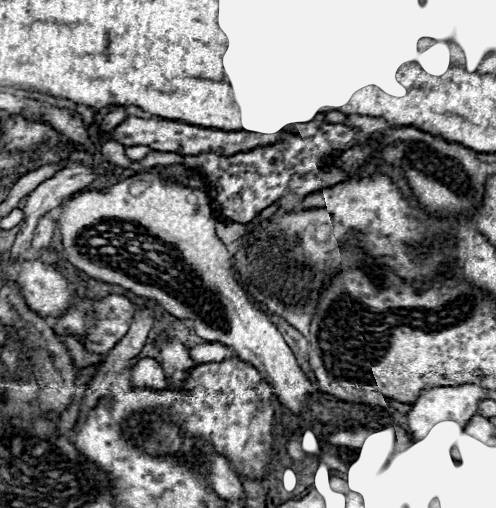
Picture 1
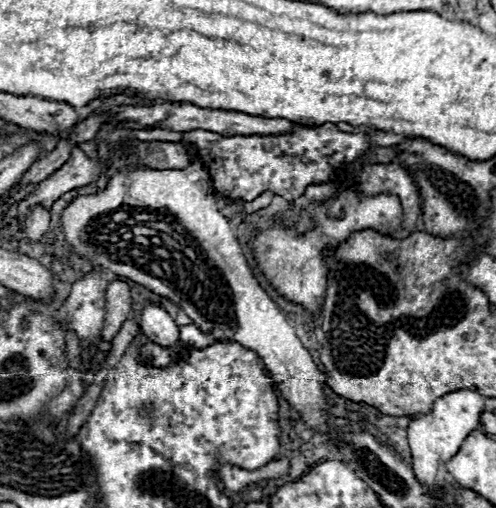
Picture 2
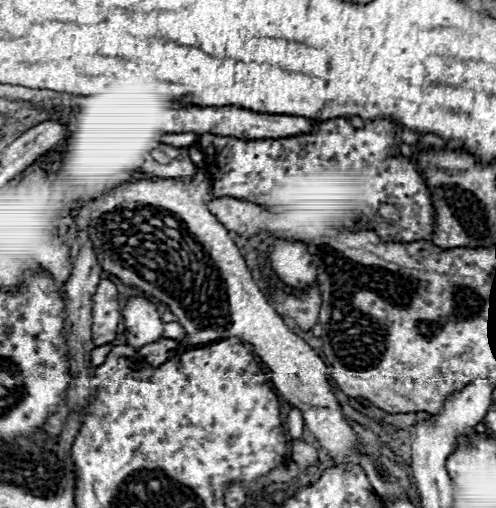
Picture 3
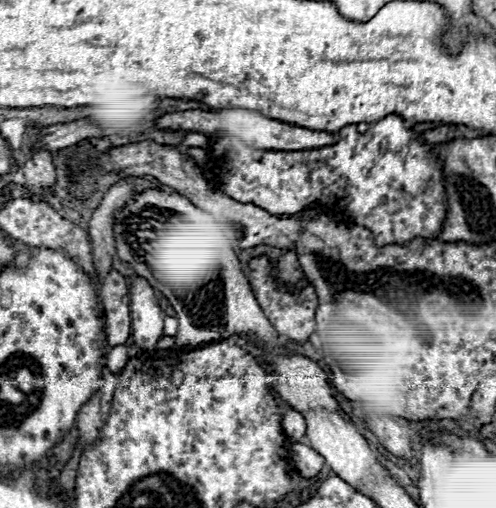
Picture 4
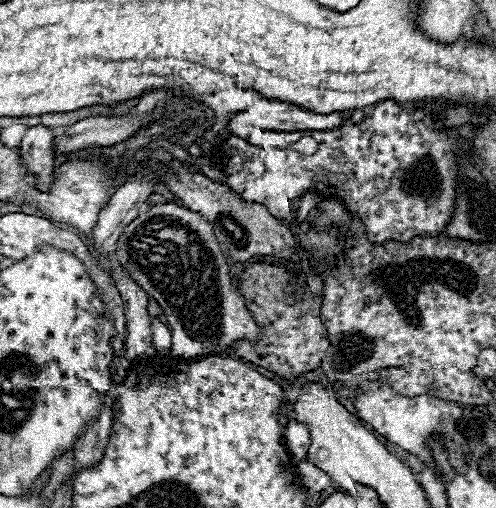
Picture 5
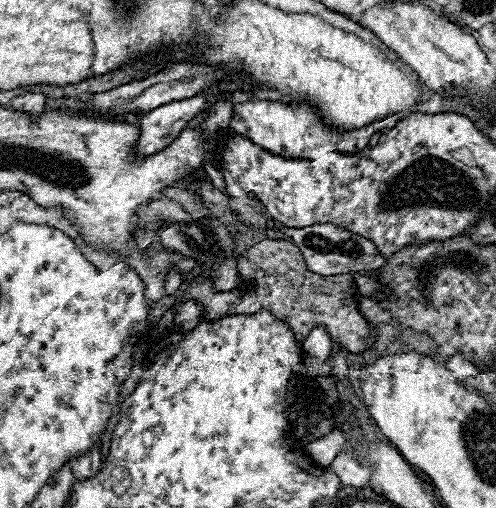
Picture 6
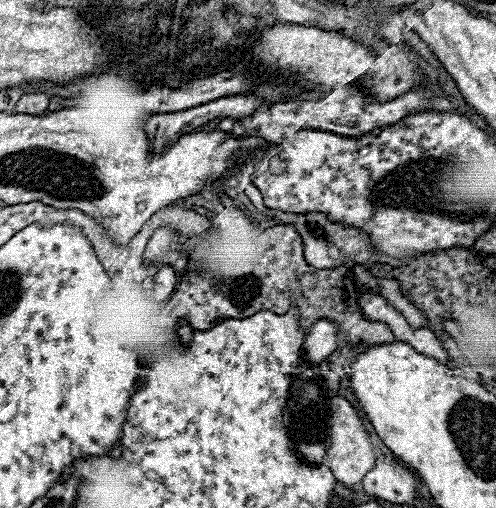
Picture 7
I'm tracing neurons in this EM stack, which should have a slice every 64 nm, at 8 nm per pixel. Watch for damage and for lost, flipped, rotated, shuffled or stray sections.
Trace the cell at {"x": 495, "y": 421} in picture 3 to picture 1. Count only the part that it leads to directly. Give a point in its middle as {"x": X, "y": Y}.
{"x": 488, "y": 409}

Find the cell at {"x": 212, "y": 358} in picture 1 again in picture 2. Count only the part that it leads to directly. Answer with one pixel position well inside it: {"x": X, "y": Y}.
{"x": 191, "y": 335}

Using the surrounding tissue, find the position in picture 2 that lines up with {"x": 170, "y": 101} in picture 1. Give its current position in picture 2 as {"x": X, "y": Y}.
{"x": 160, "y": 84}

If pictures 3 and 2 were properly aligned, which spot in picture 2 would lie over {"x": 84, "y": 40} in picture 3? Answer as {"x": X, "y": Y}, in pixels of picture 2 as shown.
{"x": 67, "y": 44}

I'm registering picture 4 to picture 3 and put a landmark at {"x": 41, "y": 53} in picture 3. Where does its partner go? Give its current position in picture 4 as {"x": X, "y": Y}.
{"x": 33, "y": 76}

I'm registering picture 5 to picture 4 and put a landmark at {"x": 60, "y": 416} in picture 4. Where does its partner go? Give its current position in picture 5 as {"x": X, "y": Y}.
{"x": 56, "y": 420}

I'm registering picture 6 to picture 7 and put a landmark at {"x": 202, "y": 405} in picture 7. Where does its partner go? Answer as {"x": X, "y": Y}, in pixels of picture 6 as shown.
{"x": 197, "y": 406}

